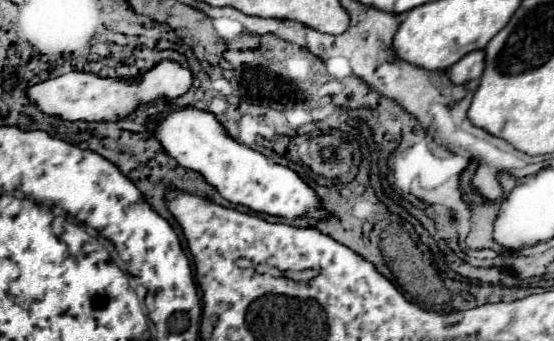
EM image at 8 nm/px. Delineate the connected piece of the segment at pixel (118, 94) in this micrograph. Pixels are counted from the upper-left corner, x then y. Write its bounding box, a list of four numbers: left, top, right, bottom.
[25,59,193,121]

